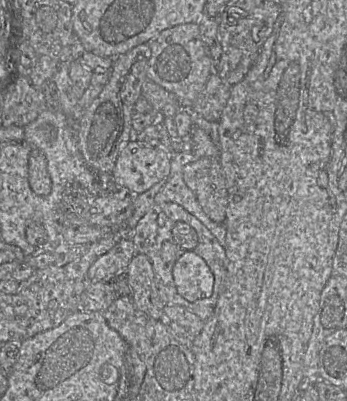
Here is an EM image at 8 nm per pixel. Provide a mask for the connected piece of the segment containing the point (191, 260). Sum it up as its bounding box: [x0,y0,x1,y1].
[170,252,212,302]

